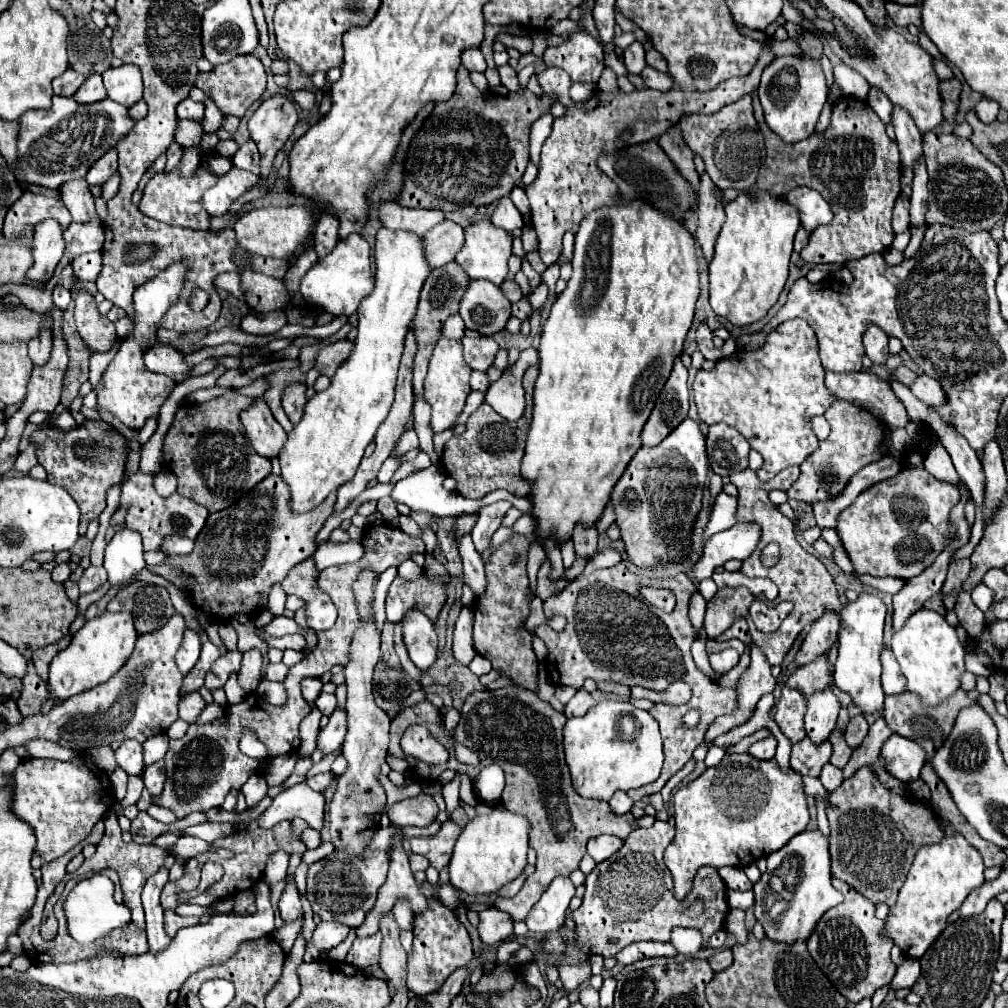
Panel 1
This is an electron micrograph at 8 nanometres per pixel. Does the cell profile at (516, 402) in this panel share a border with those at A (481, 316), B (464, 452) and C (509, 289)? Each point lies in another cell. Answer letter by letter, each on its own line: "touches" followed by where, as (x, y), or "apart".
A: apart
B: touches (501, 414)
C: apart

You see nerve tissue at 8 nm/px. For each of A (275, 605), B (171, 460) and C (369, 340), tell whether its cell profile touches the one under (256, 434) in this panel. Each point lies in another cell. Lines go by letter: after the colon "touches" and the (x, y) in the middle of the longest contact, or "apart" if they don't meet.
A: apart
B: touches (247, 436)
C: touches (282, 445)

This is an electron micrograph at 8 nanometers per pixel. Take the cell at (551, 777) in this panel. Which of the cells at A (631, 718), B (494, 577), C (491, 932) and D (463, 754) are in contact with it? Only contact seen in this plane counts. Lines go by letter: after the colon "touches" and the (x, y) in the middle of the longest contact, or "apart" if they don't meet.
A: touches (570, 771)
B: touches (526, 688)
C: touches (504, 912)
D: touches (470, 750)

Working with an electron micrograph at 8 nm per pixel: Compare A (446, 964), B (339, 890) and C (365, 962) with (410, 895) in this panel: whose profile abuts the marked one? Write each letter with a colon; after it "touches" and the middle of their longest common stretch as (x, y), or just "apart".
A: touches (426, 909)
B: touches (381, 884)
C: touches (368, 935)

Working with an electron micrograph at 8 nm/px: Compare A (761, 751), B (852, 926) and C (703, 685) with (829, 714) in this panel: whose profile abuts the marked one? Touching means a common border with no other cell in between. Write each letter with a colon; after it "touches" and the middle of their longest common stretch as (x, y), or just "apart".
A: apart
B: apart
C: apart

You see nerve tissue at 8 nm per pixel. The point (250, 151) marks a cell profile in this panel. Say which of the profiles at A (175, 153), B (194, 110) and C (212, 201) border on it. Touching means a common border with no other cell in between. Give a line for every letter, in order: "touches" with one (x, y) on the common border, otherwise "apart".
A: apart
B: apart
C: touches (245, 169)

